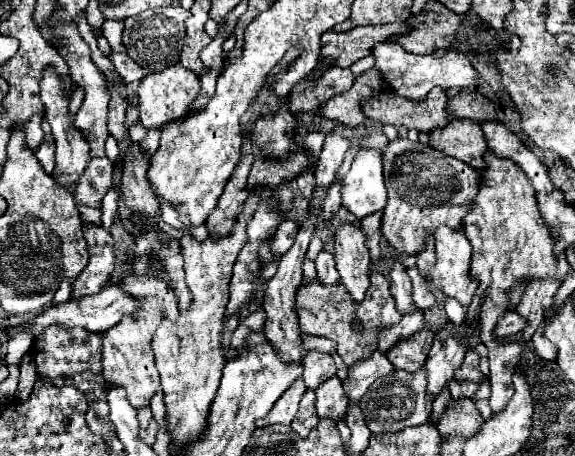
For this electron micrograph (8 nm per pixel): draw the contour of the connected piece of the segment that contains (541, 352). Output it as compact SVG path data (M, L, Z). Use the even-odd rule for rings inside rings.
M544 319L543 322L538 326L535 334L532 338L532 343L535 349L536 354L542 359L547 361L555 361L557 357L557 347L550 343L543 332L546 326L547 320Z

